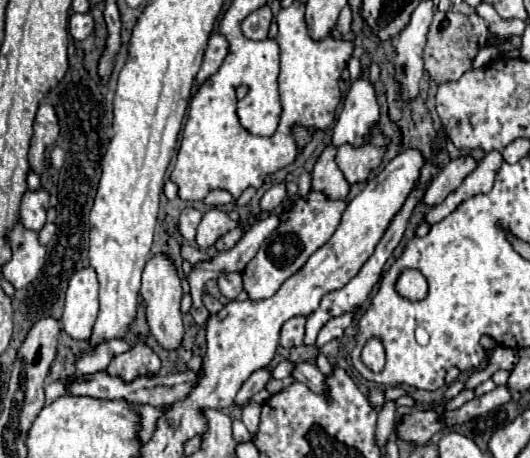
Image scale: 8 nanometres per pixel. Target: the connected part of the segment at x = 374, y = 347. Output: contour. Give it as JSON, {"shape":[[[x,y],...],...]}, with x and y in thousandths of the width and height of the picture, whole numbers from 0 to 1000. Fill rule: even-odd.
{"shape":[[[709,736],[694,740],[694,749],[683,762],[683,788],[702,810],[725,806],[725,753],[717,740],[709,740]]]}

